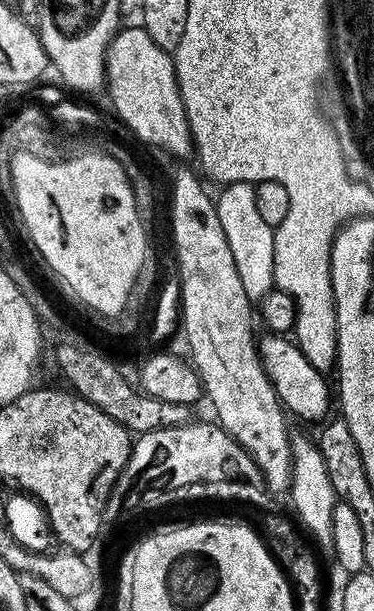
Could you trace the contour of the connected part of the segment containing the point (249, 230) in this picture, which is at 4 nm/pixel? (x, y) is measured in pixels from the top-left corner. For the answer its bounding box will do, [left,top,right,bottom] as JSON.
[216,183,274,301]

